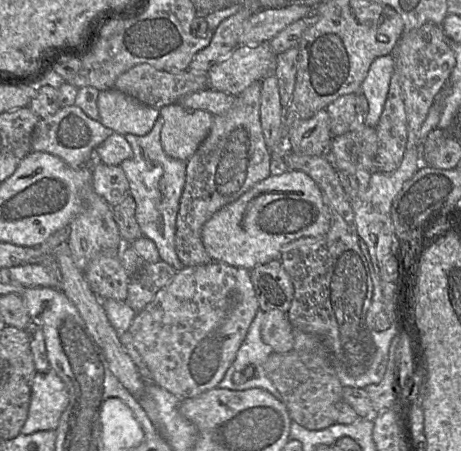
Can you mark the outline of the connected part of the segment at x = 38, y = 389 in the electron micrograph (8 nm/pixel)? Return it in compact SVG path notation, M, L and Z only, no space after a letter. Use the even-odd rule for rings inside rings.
M49 369L34 375L27 419L21 434L55 431L69 402L68 389L60 377Z

